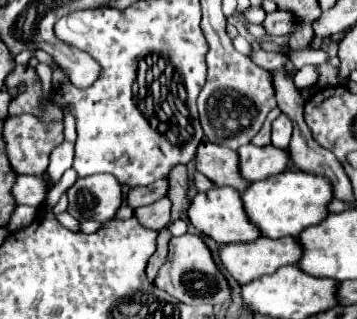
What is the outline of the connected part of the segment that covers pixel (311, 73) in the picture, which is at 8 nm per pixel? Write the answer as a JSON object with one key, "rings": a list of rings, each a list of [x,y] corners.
{"rings":[[[308,65],[308,67],[302,67],[296,77],[294,77],[294,85],[302,91],[306,87],[312,87],[316,85],[316,79],[318,79],[318,73],[316,73],[316,67],[314,65]]]}

